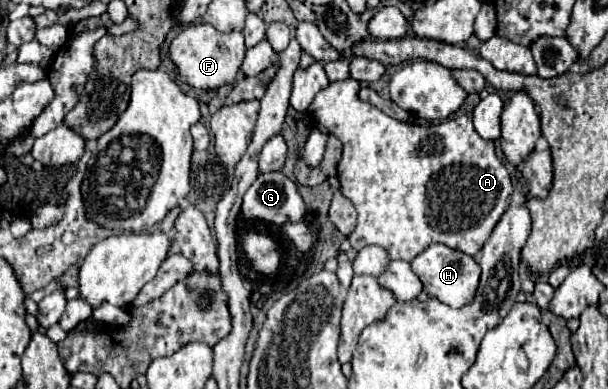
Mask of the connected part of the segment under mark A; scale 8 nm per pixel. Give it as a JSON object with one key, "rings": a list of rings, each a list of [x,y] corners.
{"rings":[[[345,79],[345,81],[335,81],[331,83],[327,89],[323,89],[321,93],[317,93],[317,97],[313,99],[313,103],[309,105],[309,113],[315,117],[315,121],[319,125],[323,125],[329,133],[333,133],[335,137],[341,139],[343,143],[343,157],[337,165],[337,179],[339,179],[339,189],[341,193],[355,205],[359,217],[357,217],[357,227],[353,229],[353,233],[349,235],[349,243],[355,251],[361,251],[363,247],[367,245],[381,245],[387,249],[389,257],[391,259],[405,259],[405,261],[411,261],[413,257],[417,257],[419,253],[423,253],[429,245],[433,243],[443,243],[451,249],[459,249],[467,255],[475,255],[483,243],[489,239],[493,227],[497,225],[501,213],[509,207],[509,197],[513,193],[513,185],[511,185],[511,177],[509,177],[509,171],[505,169],[505,165],[497,159],[495,155],[495,145],[493,141],[485,141],[479,137],[479,133],[475,131],[473,123],[471,123],[471,117],[469,115],[459,115],[459,117],[453,117],[453,119],[447,119],[443,123],[437,123],[437,125],[413,125],[413,123],[403,123],[403,121],[397,121],[389,115],[385,115],[381,109],[361,101],[357,97],[359,93],[359,83],[353,81],[353,79]]]}

